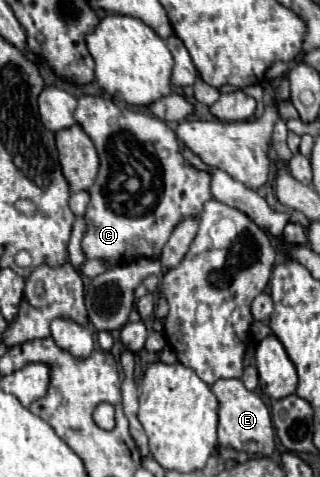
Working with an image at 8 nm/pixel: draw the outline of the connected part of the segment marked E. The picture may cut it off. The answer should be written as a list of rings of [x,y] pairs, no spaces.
[[[239,378],[217,380],[211,386],[211,390],[219,400],[219,428],[217,428],[219,444],[235,450],[243,450],[243,452],[271,456],[271,452],[275,450],[275,442],[273,442],[271,416],[265,402],[255,392],[247,390]]]

